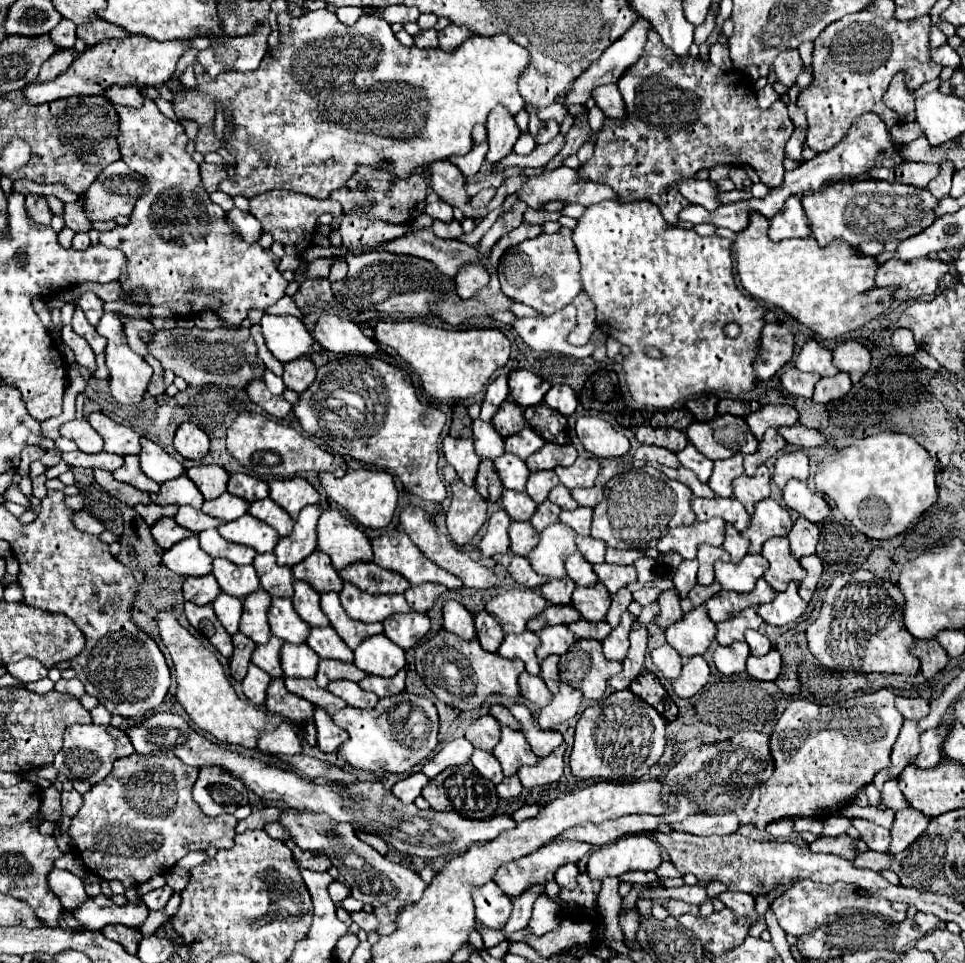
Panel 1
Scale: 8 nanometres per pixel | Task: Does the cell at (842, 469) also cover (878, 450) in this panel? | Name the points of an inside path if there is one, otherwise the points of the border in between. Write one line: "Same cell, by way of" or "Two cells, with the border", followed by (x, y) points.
Same cell, by way of (865, 466)

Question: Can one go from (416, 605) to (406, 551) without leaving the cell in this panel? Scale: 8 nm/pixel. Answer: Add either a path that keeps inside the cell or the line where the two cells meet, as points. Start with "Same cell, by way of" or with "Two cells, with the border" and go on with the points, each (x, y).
Two cells, with the border (411, 586), (420, 586), (424, 583), (432, 582), (435, 584), (446, 586), (448, 589)

